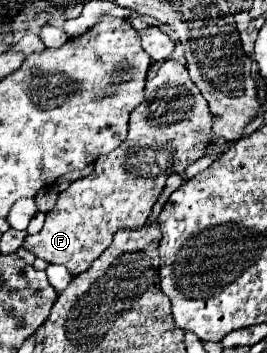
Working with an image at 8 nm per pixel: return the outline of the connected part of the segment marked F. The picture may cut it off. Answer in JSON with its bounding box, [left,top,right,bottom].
[22,60,216,276]

